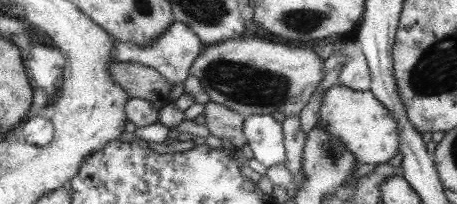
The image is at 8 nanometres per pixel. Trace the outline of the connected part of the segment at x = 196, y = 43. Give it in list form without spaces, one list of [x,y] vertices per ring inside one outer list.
[[[174,21],[170,22],[170,27],[166,29],[164,35],[160,35],[147,45],[138,46],[134,43],[115,41],[113,46],[110,47],[110,56],[112,56],[112,61],[114,62],[126,63],[134,61],[134,63],[140,63],[144,67],[150,67],[160,73],[166,82],[174,85],[182,83],[186,79],[188,69],[190,69],[196,56],[202,53],[203,47],[198,37],[188,29],[186,24]]]

